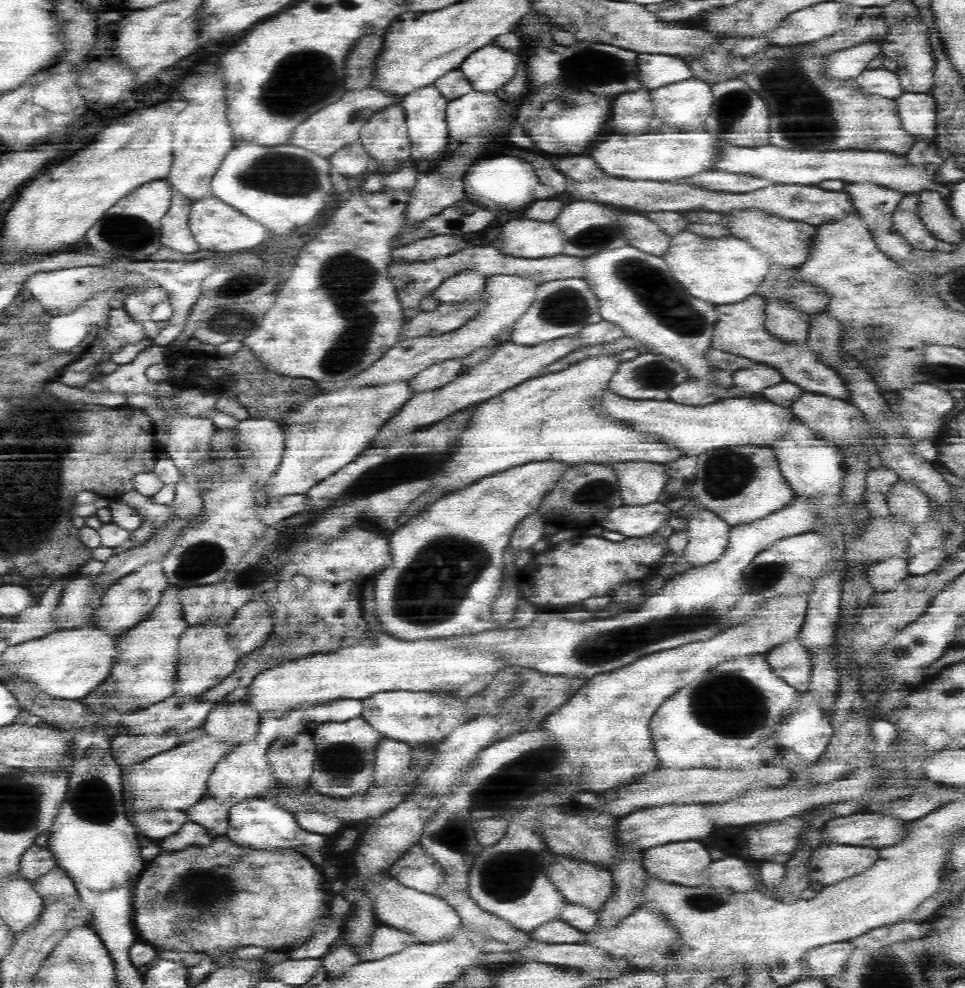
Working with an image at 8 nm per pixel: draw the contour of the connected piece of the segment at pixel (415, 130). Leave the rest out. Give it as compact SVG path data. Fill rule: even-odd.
M428 84L428 86L416 88L410 94L406 94L402 98L402 106L408 116L406 124L408 124L408 132L410 132L410 140L412 140L410 158L416 166L428 168L446 154L446 146L450 142L450 130L448 130L448 122L446 122L448 100L444 98L444 94L440 94L440 88L436 88L436 84Z

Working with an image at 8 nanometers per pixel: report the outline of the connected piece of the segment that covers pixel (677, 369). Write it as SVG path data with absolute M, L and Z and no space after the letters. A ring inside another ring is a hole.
M646 352L646 354L640 354L638 358L634 358L630 362L622 362L618 366L618 372L610 380L610 390L626 400L636 400L636 402L638 400L670 400L672 388L686 382L688 378L690 378L690 372L686 370L686 366L680 360L672 360L662 354Z

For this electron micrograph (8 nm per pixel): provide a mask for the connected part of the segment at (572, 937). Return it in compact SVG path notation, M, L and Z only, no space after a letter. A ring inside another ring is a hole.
M560 918L532 930L528 934L532 940L536 940L540 944L584 944L588 938L588 932L582 932Z

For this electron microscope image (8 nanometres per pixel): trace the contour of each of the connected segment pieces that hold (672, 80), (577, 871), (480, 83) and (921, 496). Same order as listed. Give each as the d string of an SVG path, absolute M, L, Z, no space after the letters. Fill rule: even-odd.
M640 54L636 62L636 76L646 90L658 90L692 78L692 70L676 56Z
M556 856L550 874L552 882L556 882L560 892L568 898L568 904L600 912L604 902L608 902L608 898L614 894L612 872L594 864Z
M488 44L468 56L460 70L472 82L476 92L494 92L508 80L512 80L518 64L518 52Z
M898 478L898 482L890 488L886 504L890 514L914 524L922 524L930 514L930 498L926 498L922 488L914 482L906 482L904 478Z

